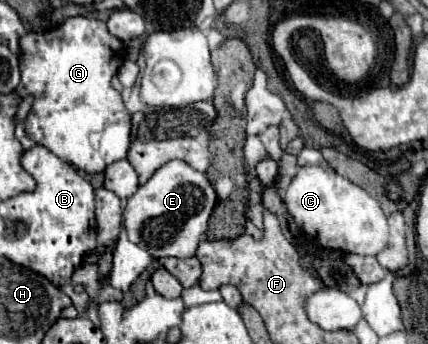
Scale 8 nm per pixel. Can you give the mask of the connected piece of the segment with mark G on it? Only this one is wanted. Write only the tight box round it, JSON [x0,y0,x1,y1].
[16,17,130,173]

